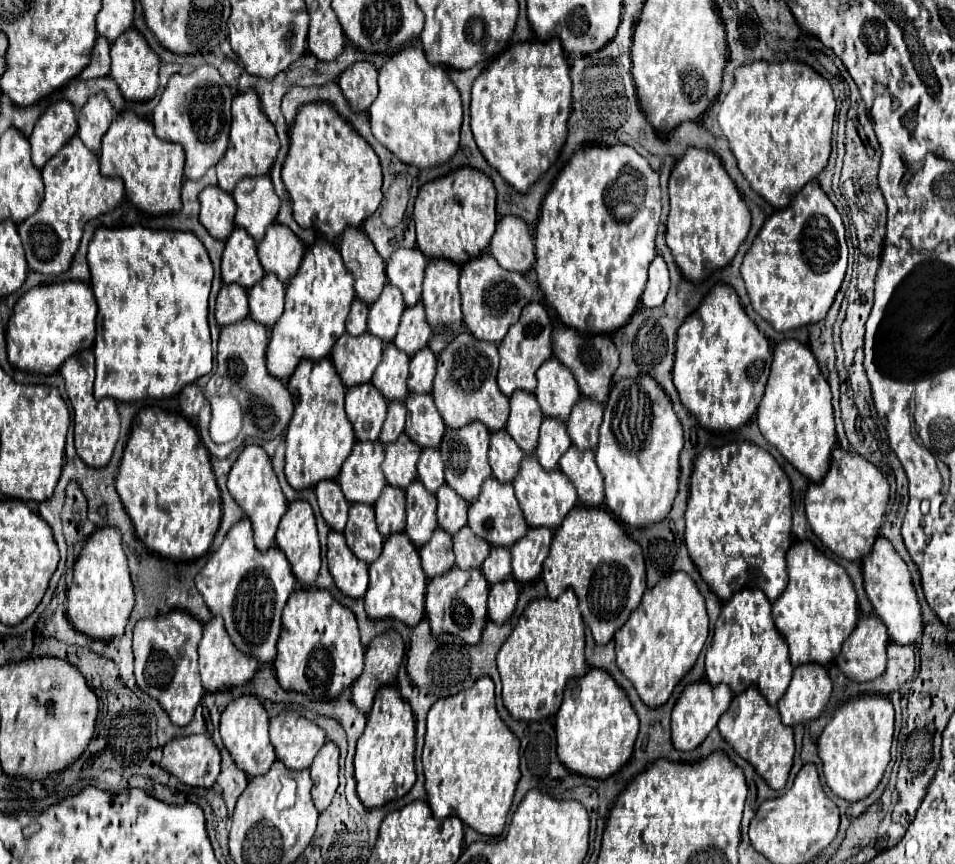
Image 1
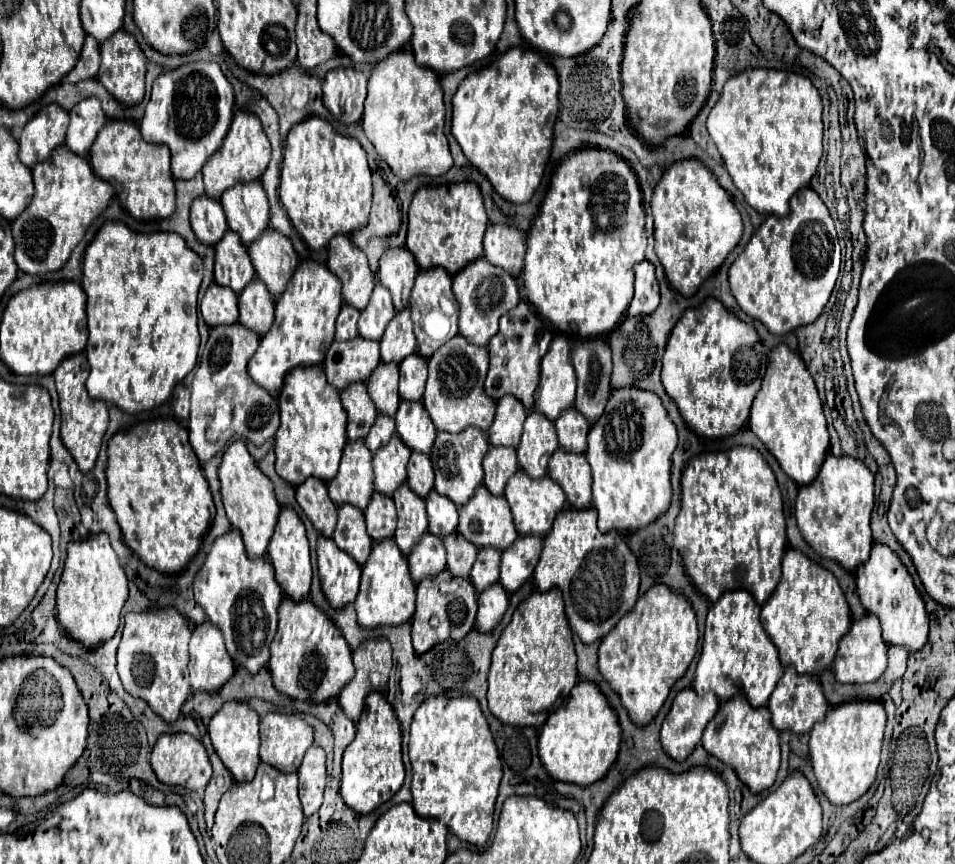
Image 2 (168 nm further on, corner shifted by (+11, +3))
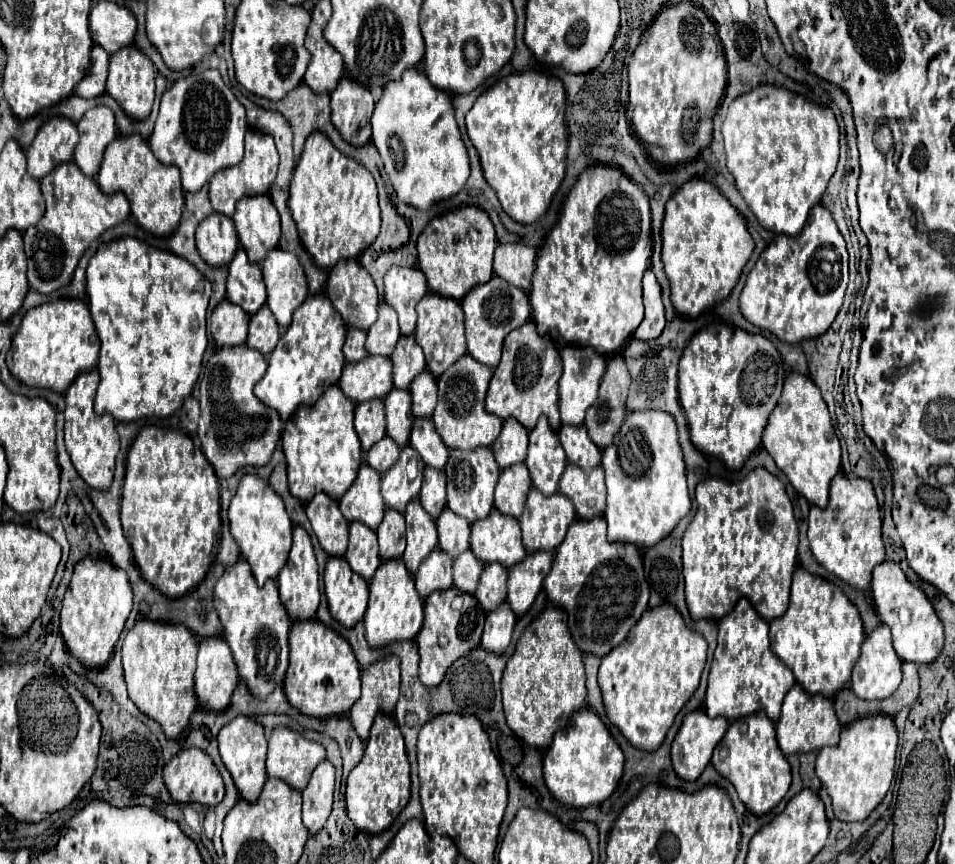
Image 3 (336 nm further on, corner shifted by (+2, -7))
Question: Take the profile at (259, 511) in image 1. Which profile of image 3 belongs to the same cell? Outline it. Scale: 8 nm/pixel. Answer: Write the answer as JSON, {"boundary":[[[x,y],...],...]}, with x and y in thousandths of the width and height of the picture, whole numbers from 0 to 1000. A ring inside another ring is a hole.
{"boundary":[[[259,549],[252,553],[248,572],[244,574],[240,586],[240,616],[250,632],[252,646],[263,653],[269,676],[277,676],[277,671],[288,671],[292,667],[303,646],[307,606],[290,569],[286,569],[282,560],[271,551]]]}

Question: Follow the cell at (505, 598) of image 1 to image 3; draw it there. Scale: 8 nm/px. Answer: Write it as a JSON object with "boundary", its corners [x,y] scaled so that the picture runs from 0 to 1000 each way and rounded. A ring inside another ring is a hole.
{"boundary":[[[525,699],[520,706],[510,711],[508,729],[504,738],[504,750],[510,755],[527,757],[535,743],[535,734],[539,727],[539,711],[533,704],[533,699]]]}

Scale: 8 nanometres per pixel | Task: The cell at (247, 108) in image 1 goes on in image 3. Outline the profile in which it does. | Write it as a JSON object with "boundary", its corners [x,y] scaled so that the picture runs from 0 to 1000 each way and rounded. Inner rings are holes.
{"boundary":[[[261,150],[257,157],[257,181],[250,190],[240,192],[236,197],[229,197],[221,211],[219,211],[219,231],[225,245],[242,250],[246,243],[248,231],[257,227],[269,227],[269,225],[280,225],[288,204],[290,204],[290,190],[292,190],[292,178],[288,171],[288,164],[282,155]]]}

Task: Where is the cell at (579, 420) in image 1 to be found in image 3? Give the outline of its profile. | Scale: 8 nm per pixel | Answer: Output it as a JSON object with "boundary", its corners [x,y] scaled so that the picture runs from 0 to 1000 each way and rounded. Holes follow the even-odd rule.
{"boundary":[[[592,491],[592,493],[587,493],[583,505],[587,509],[587,516],[590,516],[596,535],[600,535],[608,542],[621,542],[621,539],[629,537],[629,521],[615,505],[613,493]]]}

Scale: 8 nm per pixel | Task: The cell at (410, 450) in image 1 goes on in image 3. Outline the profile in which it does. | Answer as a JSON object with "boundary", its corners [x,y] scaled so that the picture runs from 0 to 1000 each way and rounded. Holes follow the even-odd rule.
{"boundary":[[[424,516],[420,521],[416,537],[399,551],[399,574],[405,588],[424,593],[426,583],[439,574],[443,542],[445,537],[437,525],[437,521]]]}

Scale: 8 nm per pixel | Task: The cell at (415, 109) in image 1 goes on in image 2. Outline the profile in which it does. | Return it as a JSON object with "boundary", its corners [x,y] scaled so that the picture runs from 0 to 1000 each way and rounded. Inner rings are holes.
{"boundary":[[[415,58],[390,79],[377,144],[394,176],[421,208],[429,208],[436,201],[461,204],[473,192],[465,157],[465,132],[467,125],[459,86],[446,76],[438,76],[429,58]]]}

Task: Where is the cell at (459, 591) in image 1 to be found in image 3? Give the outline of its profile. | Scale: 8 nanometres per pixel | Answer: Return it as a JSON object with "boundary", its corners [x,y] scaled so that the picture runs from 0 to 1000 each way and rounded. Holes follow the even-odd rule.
{"boundary":[[[472,681],[468,685],[453,685],[445,694],[445,720],[443,727],[437,734],[437,748],[439,748],[439,787],[447,796],[455,796],[464,789],[470,771],[481,764],[483,759],[489,759],[495,750],[502,748],[504,731],[508,720],[508,706],[493,688],[485,688],[479,681]],[[483,688],[485,690],[485,704],[474,706],[472,694]]]}

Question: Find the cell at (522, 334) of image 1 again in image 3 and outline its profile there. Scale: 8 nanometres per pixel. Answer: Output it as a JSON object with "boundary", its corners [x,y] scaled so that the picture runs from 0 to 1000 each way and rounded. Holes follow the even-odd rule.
{"boundary":[[[554,370],[554,375],[548,375],[546,380],[541,380],[541,384],[535,384],[529,391],[525,419],[518,426],[516,438],[512,442],[508,475],[514,479],[520,479],[525,486],[539,484],[552,498],[560,495],[564,481],[573,481],[575,493],[583,500],[587,495],[585,470],[583,470],[585,438],[587,438],[585,405],[575,394],[575,389],[564,389],[560,382],[560,375]]]}

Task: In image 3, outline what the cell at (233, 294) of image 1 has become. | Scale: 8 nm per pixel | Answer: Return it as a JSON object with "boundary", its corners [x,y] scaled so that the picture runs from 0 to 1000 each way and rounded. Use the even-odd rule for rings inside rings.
{"boundary":[[[234,347],[221,363],[221,387],[227,403],[250,400],[259,394],[261,366],[248,356],[248,352]]]}

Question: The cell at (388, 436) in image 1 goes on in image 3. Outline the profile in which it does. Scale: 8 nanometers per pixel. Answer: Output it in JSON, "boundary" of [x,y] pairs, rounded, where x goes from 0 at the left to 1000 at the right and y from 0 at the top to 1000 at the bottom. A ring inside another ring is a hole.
{"boundary":[[[403,505],[401,509],[397,509],[384,525],[382,525],[382,535],[384,539],[388,539],[391,544],[395,544],[397,549],[405,546],[418,530],[418,516]]]}

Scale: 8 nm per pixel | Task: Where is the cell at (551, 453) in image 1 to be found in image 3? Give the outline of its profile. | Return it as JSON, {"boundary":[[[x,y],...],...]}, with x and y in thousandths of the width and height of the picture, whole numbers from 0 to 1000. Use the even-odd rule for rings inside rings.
{"boundary":[[[566,484],[562,493],[554,500],[554,523],[550,532],[558,563],[571,574],[581,572],[592,537],[594,530],[583,502],[575,495],[573,486]]]}

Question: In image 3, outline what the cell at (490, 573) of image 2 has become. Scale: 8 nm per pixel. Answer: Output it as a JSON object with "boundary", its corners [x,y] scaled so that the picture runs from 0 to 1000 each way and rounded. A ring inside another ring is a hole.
{"boundary":[[[508,653],[497,685],[497,692],[502,694],[508,708],[514,708],[529,697],[529,676],[531,657],[525,657],[525,653]]]}

